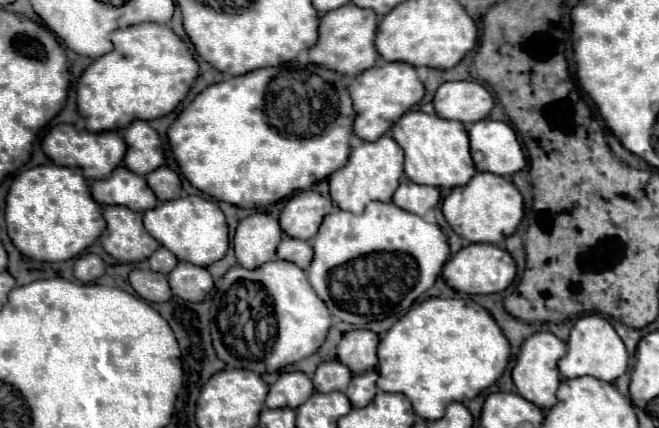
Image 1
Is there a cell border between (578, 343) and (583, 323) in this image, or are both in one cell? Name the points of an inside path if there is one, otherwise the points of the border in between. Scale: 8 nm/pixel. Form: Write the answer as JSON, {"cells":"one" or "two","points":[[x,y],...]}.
{"cells":"one","points":[[589,341]]}

